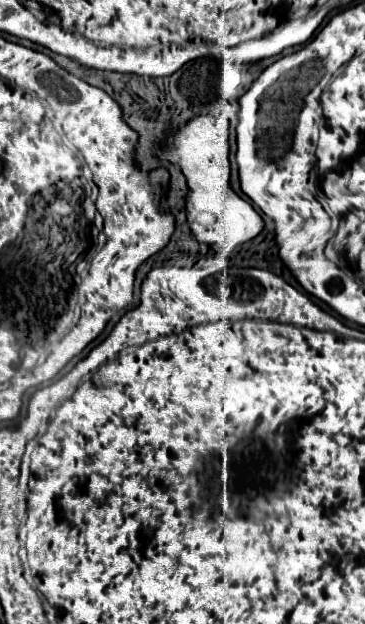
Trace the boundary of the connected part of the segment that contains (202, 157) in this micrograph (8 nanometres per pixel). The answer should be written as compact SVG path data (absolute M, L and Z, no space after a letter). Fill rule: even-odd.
M195 117L169 137L169 145L159 155L177 163L187 179L191 191L187 199L187 221L195 239L209 245L239 245L263 229L263 219L229 187L229 147L215 131L213 117Z

